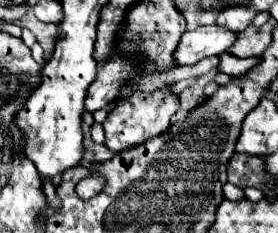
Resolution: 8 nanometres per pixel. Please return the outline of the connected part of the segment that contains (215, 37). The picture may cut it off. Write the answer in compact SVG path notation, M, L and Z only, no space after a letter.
M200 25L196 31L186 31L176 49L176 61L180 65L194 65L204 57L226 53L238 39L236 31L220 25Z

